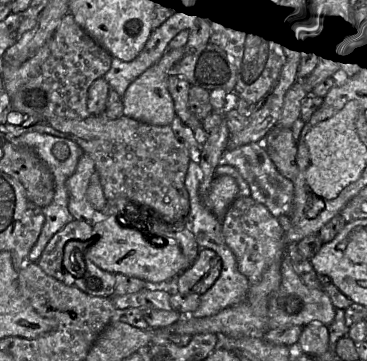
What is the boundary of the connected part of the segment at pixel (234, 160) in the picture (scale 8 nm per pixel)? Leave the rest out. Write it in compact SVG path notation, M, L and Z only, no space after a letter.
M265 138L264 143L258 141L228 148L219 159L218 166L223 164L234 166L240 172L250 186L251 196L264 204L273 216L278 218L281 215L290 214L294 197L294 183L276 168L265 148Z

